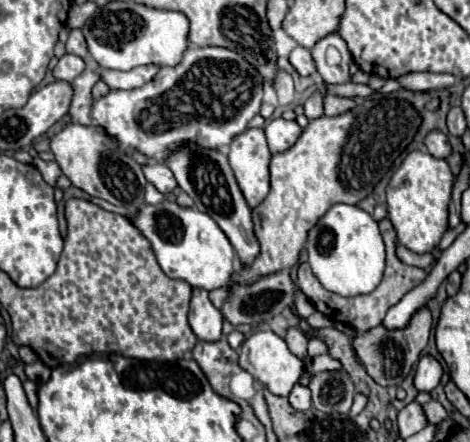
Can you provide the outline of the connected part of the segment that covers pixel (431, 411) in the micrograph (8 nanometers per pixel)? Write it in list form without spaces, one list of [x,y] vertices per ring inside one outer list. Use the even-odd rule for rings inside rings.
[[[434,399],[424,405],[424,415],[426,415],[426,419],[428,419],[430,425],[436,425],[436,423],[440,423],[442,419],[448,417],[448,413],[444,411],[444,407],[442,407],[438,401],[434,401]]]

